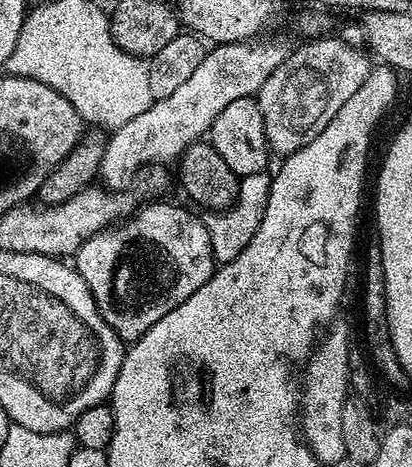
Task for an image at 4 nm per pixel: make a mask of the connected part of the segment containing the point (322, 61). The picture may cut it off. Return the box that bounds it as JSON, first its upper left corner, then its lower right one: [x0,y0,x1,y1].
[256,35,372,155]

